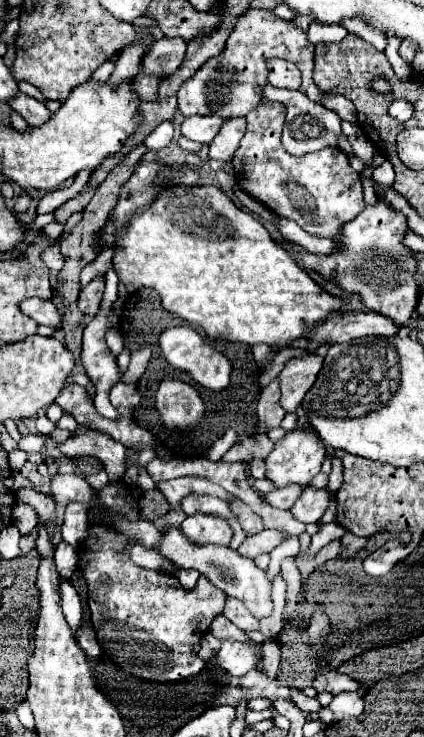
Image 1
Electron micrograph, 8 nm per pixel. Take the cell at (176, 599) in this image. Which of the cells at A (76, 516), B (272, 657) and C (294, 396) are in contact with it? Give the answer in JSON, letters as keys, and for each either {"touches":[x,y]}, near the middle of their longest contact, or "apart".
{"A":{"touches":[85,536]},"B":"apart","C":"apart"}

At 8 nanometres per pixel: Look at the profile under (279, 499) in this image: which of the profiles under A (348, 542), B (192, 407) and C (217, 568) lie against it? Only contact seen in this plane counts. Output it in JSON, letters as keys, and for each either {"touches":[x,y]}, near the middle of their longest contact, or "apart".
{"A":"apart","B":"apart","C":"apart"}

